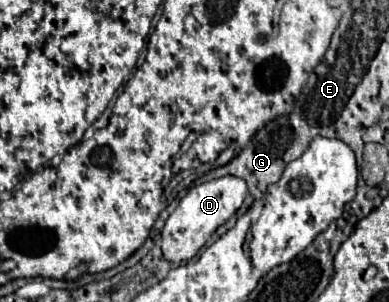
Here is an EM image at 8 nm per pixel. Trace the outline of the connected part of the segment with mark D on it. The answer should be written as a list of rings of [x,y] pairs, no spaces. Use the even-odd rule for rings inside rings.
[[[223,176],[211,182],[203,182],[199,186],[191,186],[177,204],[177,208],[171,212],[171,216],[165,220],[165,226],[161,230],[163,256],[175,264],[191,260],[205,246],[209,236],[241,208],[245,194],[247,184],[235,176]]]

